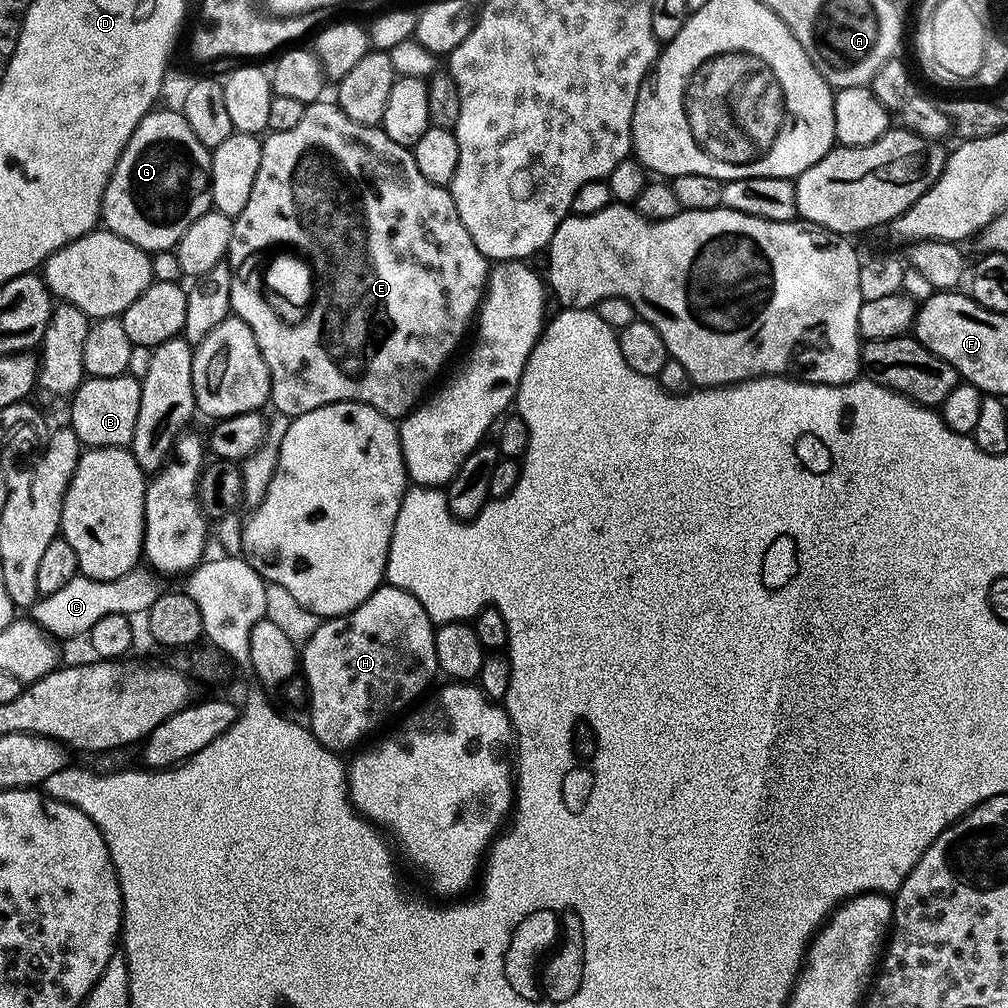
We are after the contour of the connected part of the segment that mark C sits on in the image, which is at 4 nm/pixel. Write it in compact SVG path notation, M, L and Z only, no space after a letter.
M132 569L122 578L112 580L92 580L78 574L57 593L37 599L30 609L31 619L50 636L59 639L87 635L94 623L106 614L124 614L129 618L134 614L143 615L160 596L162 586L159 586L159 579L151 571L141 570Z

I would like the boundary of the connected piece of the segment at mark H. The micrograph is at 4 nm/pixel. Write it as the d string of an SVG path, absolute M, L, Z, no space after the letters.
M391 586L377 588L353 612L348 612L345 616L334 616L317 624L320 625L313 630L312 637L305 642L304 648L302 644L302 651L298 656L298 668L306 685L307 723L314 738L322 746L326 746L326 750L344 754L347 748L355 749L363 745L363 740L371 732L378 731L399 712L407 713L421 699L419 696L431 686L432 679L438 676L434 650L436 628L422 602L418 602L414 594Z

